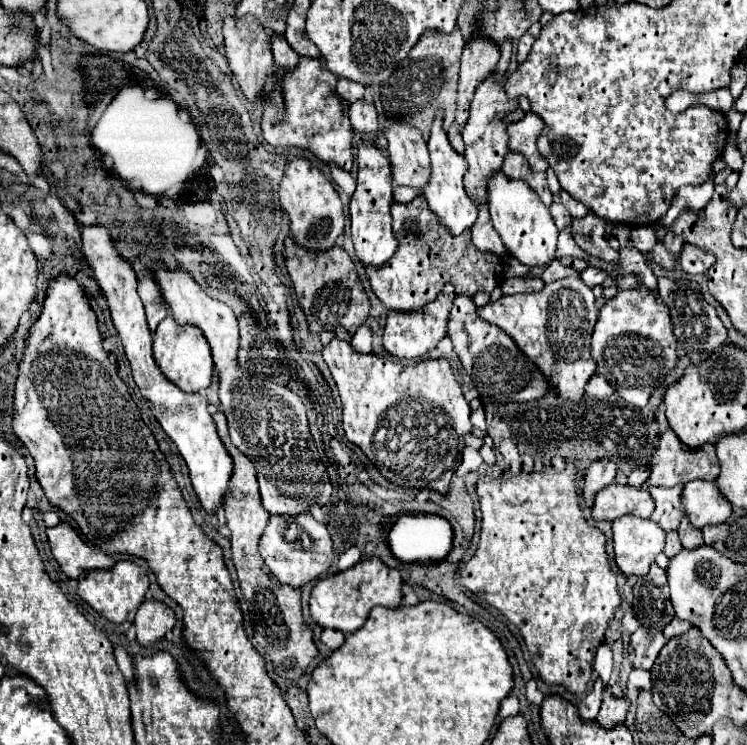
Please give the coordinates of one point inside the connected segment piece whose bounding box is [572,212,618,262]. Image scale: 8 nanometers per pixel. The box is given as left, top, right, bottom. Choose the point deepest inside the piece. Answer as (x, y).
(589, 232)

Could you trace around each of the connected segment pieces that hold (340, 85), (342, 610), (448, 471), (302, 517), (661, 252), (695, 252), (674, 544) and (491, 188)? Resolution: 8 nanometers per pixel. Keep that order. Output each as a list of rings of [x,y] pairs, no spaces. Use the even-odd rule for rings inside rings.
[[[338,80],[336,82],[336,92],[338,92],[338,96],[342,98],[342,100],[346,100],[346,102],[356,102],[356,100],[362,100],[362,96],[364,96],[364,86],[360,84],[360,82],[352,82],[352,80]]]
[[[378,556],[360,560],[356,566],[338,572],[336,576],[322,578],[314,584],[310,594],[310,610],[316,624],[322,628],[334,628],[344,634],[352,634],[368,618],[374,606],[396,608],[402,604],[402,576],[396,568],[388,568]]]
[[[334,336],[332,342],[324,346],[322,356],[340,392],[344,432],[348,440],[360,446],[370,462],[380,470],[380,474],[392,484],[430,488],[444,494],[448,490],[452,474],[462,462],[462,436],[472,432],[470,406],[462,396],[462,388],[454,376],[450,362],[446,358],[426,358],[418,364],[402,366],[378,354],[360,354],[352,348],[348,340],[340,336]]]
[[[310,512],[298,514],[294,518],[288,516],[270,516],[270,524],[262,534],[260,554],[280,584],[288,584],[292,588],[304,588],[308,582],[326,574],[332,564],[334,550],[332,538],[324,524],[316,522]]]
[[[656,244],[648,254],[652,254],[654,262],[662,264],[664,268],[674,268],[674,266],[676,266],[676,258],[674,258],[670,252],[666,252],[666,250],[662,248],[662,244]]]
[[[684,244],[682,254],[680,254],[680,266],[682,270],[690,272],[690,274],[704,274],[708,272],[708,268],[714,264],[714,256],[708,254],[708,250],[702,250],[694,244]]]
[[[676,530],[668,532],[668,538],[666,538],[666,548],[664,548],[664,554],[666,554],[668,558],[672,558],[672,556],[676,556],[676,554],[678,554],[680,550],[682,550],[682,544],[680,544],[678,532],[676,532]]]
[[[496,170],[488,176],[488,206],[490,206],[490,216],[494,222],[496,232],[500,234],[504,246],[514,254],[524,264],[530,266],[542,266],[554,260],[554,250],[556,250],[556,236],[558,228],[548,212],[548,208],[542,204],[540,196],[526,186],[522,180],[508,178],[502,174],[502,170]]]

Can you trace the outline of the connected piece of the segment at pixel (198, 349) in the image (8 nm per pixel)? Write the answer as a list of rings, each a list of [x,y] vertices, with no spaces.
[[[166,316],[154,332],[154,360],[164,372],[164,376],[184,392],[202,394],[210,386],[212,376],[214,376],[214,362],[212,362],[210,346],[202,330],[194,326],[178,326],[178,322],[174,322],[172,316]]]

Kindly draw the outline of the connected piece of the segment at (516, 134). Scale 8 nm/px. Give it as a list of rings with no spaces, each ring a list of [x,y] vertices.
[[[528,112],[522,120],[512,122],[510,130],[508,130],[510,148],[526,154],[532,170],[536,170],[536,172],[548,168],[546,158],[536,148],[536,142],[538,142],[538,136],[542,134],[542,130],[544,130],[542,118],[538,118],[538,114],[534,114],[534,112]]]

